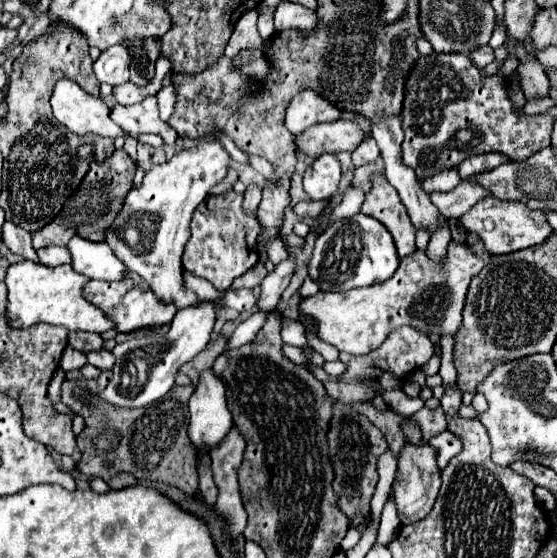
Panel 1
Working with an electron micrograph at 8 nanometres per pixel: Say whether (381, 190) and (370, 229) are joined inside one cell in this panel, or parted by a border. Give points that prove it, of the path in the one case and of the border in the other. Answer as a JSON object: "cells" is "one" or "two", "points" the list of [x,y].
{"cells":"two","points":[[360,213],[372,216],[372,218],[375,218],[386,227],[386,230],[392,235],[399,261]]}

